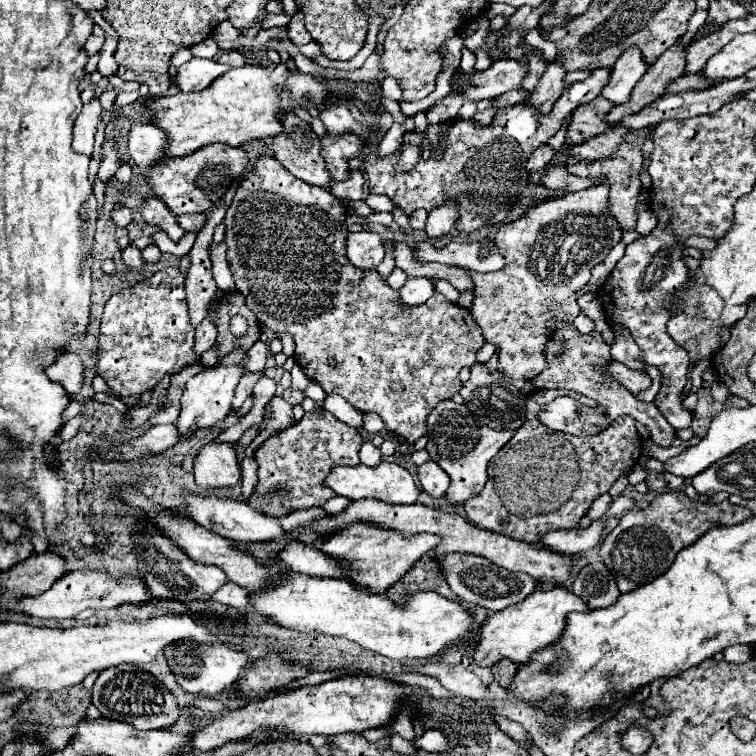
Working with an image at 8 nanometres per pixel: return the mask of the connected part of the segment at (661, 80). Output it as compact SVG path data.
M674 44L670 50L666 50L666 54L662 54L654 66L648 68L648 72L642 76L642 80L638 82L638 86L634 86L634 94L630 98L630 102L612 108L612 112L608 114L608 124L616 124L622 116L626 114L634 114L638 110L642 110L642 106L650 104L654 98L658 98L658 94L664 94L664 86L682 76L684 74L684 48L680 48L678 44Z

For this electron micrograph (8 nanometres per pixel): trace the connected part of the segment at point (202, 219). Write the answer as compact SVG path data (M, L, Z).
M184 214L184 216L178 216L176 220L186 232L200 232L202 226L206 224L206 214Z

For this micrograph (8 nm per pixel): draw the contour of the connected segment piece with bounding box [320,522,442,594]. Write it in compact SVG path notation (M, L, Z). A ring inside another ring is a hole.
M354 522L346 530L340 530L324 544L320 544L320 550L330 556L348 560L352 564L350 580L362 586L370 586L370 590L378 590L378 594L384 594L386 588L396 584L418 558L422 558L428 550L436 548L440 542L442 538L434 534L414 534L410 538L404 538L392 528L374 526L372 522Z

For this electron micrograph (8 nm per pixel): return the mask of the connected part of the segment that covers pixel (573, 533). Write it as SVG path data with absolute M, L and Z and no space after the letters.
M602 518L592 520L588 528L570 528L570 530L558 530L558 532L548 532L542 536L542 544L546 548L552 548L562 554L580 554L586 550L592 550L600 544L602 532L606 528L606 522Z

